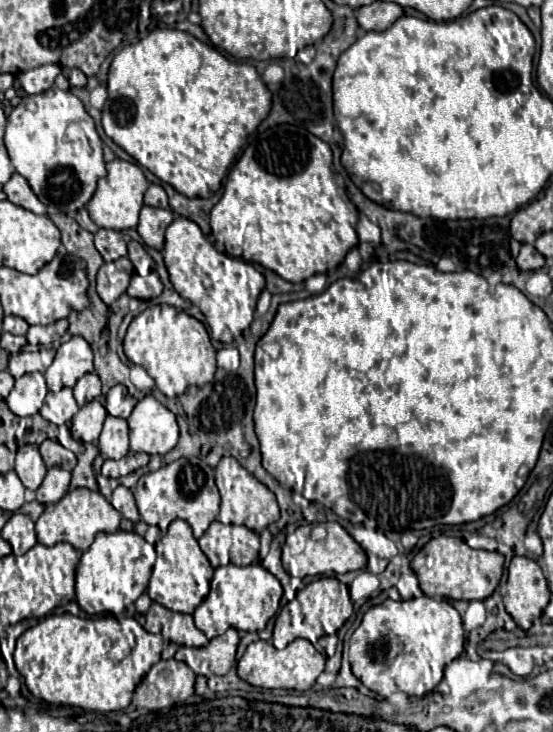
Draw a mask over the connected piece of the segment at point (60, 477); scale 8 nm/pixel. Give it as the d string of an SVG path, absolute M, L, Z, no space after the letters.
M58 467L48 469L48 475L44 477L42 485L36 489L36 501L42 505L54 505L58 503L70 487L70 473Z

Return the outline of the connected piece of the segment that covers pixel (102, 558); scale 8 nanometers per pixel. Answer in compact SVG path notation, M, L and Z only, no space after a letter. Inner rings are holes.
M134 531L98 533L76 569L76 601L88 615L120 615L128 605L132 605L148 587L148 579L156 561L154 545L146 543Z

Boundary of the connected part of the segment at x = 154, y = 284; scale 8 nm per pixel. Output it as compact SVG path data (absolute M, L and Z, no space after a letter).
M152 270L149 275L142 277L140 275L134 275L132 281L130 281L130 287L128 287L128 295L130 297L136 297L136 299L154 299L162 293L162 283L155 270Z

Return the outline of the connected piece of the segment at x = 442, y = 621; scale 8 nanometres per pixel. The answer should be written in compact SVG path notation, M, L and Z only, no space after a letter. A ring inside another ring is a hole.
M418 597L408 601L392 601L386 599L384 603L370 607L362 617L362 623L350 637L350 667L352 673L374 693L386 697L394 691L404 691L412 697L422 697L436 689L442 681L444 667L454 661L464 651L464 627L460 613L444 599L436 597Z

